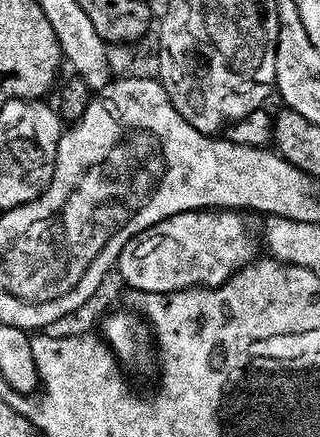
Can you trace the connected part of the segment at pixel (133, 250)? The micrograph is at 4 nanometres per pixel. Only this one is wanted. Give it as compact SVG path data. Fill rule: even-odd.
M192 209L171 215L129 240L115 269L138 293L174 293L180 289L216 287L254 260L253 237L240 212Z

